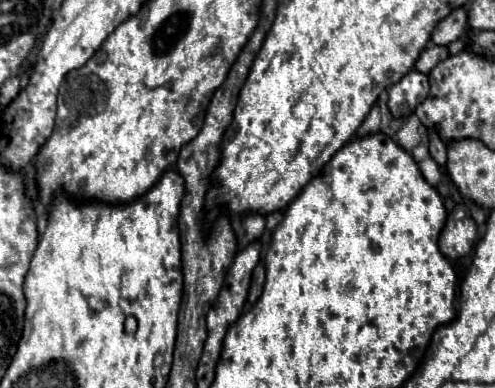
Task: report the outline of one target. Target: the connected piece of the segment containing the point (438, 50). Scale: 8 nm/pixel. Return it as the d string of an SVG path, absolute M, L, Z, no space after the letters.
M429 45L423 53L421 53L421 57L417 59L417 63L415 63L415 69L419 71L419 73L429 73L439 61L443 61L445 57L449 57L449 51L447 51L447 47L439 47L439 45Z

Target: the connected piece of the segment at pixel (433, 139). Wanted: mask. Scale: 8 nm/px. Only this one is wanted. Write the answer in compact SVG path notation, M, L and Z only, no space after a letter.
M427 129L427 135L429 135L429 153L431 153L431 157L441 167L445 167L445 163L447 163L447 145L437 137L437 133L433 133L433 129Z

